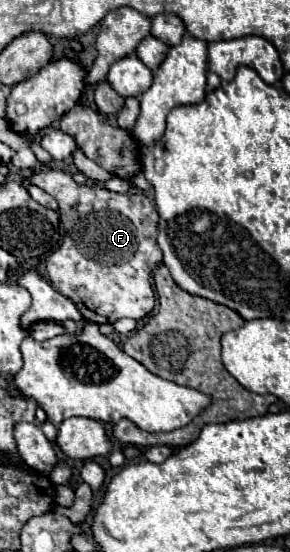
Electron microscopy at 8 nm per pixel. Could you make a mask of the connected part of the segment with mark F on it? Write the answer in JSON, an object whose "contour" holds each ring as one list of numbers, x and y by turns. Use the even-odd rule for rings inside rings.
{"contour":[[42,171,30,175,30,183,58,201,66,241,46,259,52,285,76,303,84,319,92,323,114,323,122,317,144,319,154,307,150,273,162,263,156,245,158,211,142,193,120,195,100,185,78,185,64,171]]}

